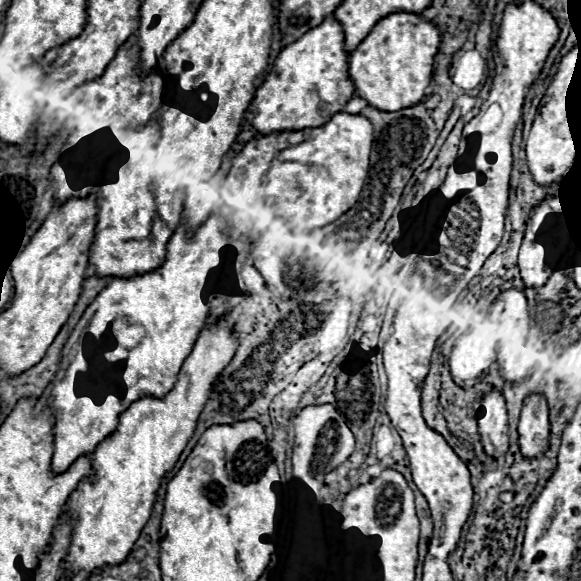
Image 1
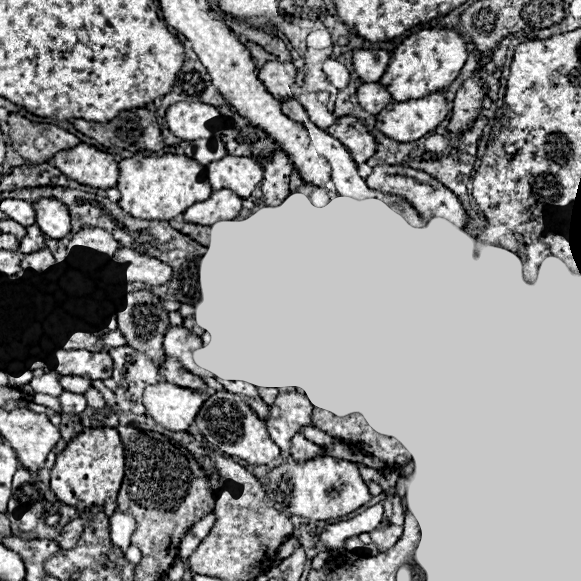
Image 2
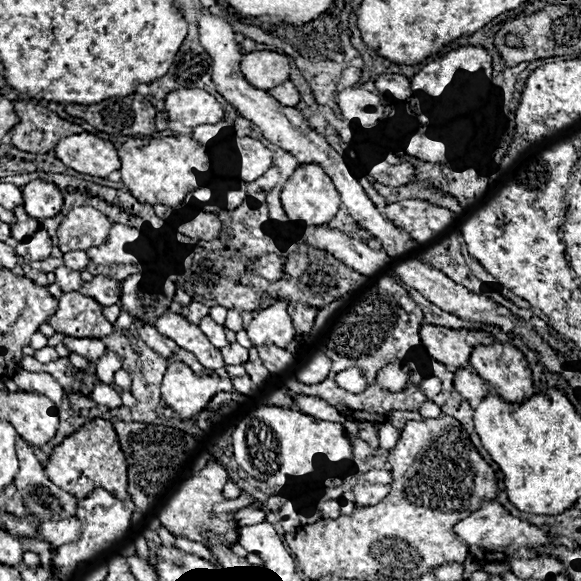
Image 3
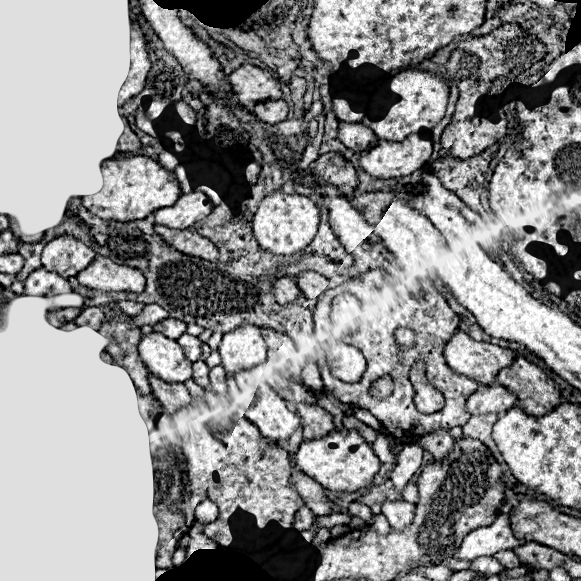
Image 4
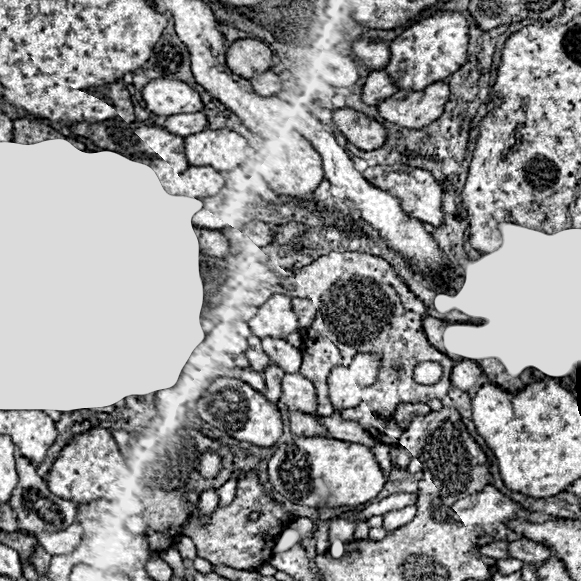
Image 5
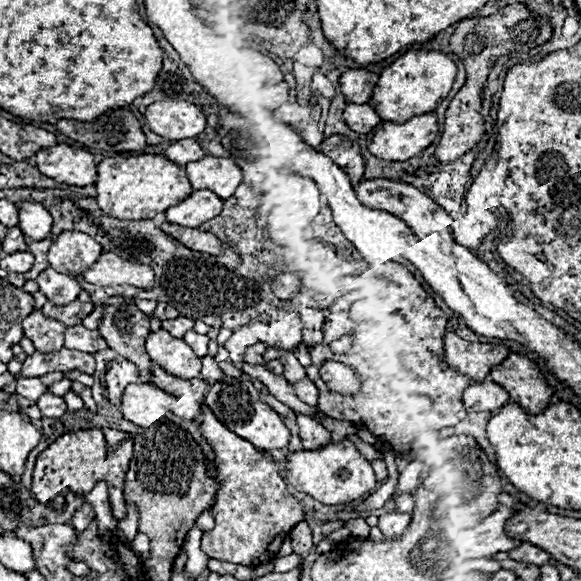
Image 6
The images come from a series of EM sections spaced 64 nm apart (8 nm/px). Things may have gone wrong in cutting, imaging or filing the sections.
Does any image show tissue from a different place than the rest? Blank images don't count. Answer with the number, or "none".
1

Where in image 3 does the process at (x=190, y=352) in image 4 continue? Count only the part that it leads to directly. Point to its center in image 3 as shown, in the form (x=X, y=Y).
(x=216, y=333)

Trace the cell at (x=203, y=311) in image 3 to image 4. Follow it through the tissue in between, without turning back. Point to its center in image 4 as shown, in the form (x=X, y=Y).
(x=172, y=327)

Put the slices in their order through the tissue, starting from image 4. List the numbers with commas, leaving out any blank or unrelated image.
4, 6, 2, 5, 3

